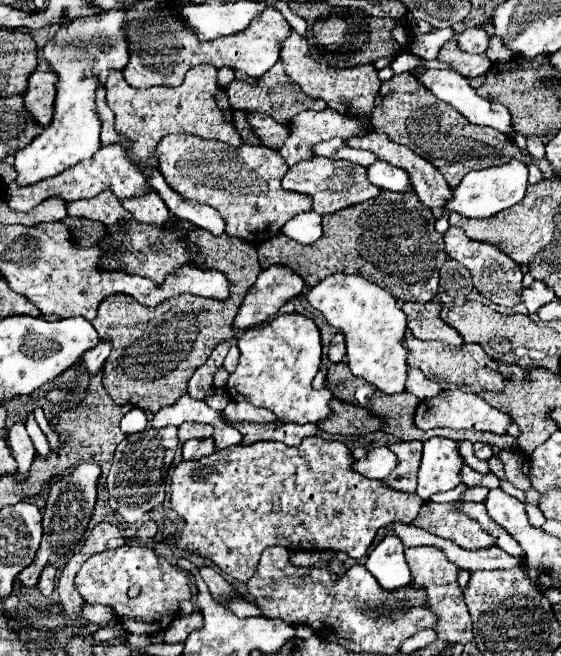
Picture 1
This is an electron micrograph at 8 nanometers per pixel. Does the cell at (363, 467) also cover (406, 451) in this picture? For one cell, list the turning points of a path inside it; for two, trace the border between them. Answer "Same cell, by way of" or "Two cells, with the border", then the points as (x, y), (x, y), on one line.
Two cells, with the border (383, 480), (396, 469), (398, 462), (396, 454), (389, 447)

